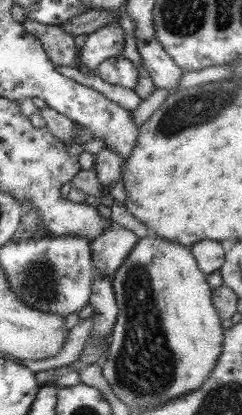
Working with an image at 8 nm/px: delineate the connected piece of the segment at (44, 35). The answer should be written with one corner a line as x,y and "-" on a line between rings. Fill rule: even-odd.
25,19
21,23
28,34
36,36
47,58
53,65
63,65
86,72
78,63
78,52
74,46
74,36
60,26
44,25

